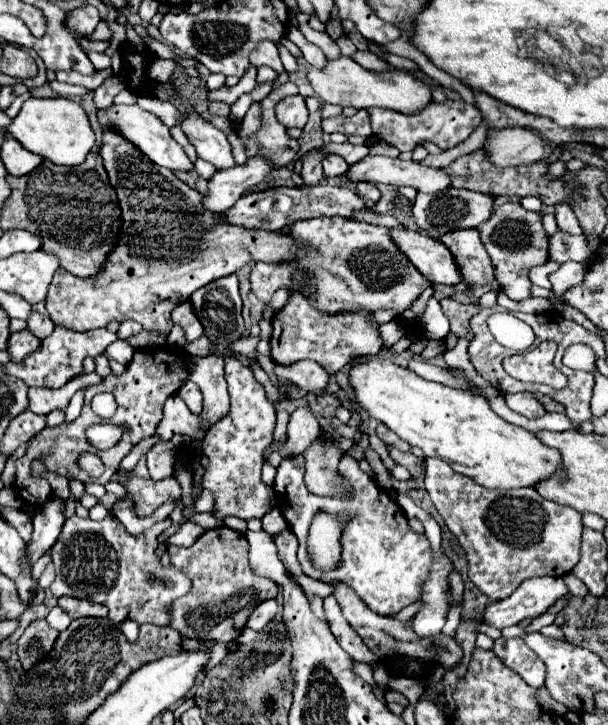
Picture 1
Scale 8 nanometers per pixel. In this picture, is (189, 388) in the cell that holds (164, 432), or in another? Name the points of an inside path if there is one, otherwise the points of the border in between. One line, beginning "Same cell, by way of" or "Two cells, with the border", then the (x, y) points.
Two cells, with the border (178, 393), (181, 400), (187, 405), (187, 408), (193, 414), (200, 415)

